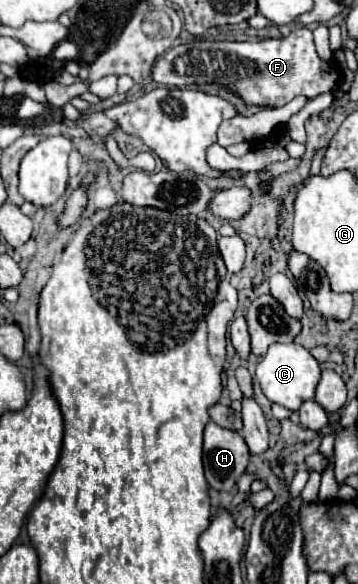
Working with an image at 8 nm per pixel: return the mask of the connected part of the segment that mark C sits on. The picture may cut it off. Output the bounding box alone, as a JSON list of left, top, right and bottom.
[254,342,320,410]

